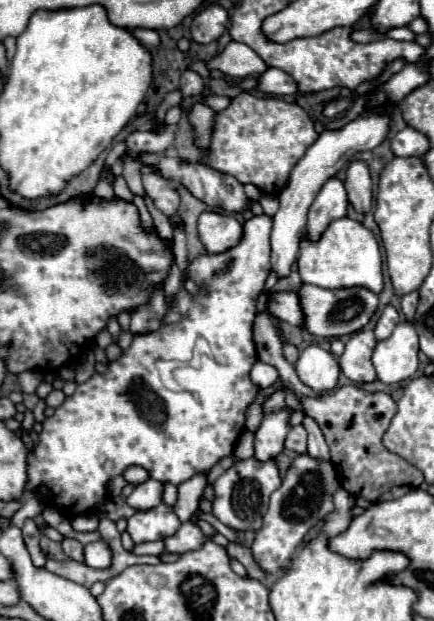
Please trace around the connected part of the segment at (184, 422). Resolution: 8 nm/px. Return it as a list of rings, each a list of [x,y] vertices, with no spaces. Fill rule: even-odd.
[[[267,215],[253,217],[253,219],[249,219],[249,221],[243,225],[243,237],[241,237],[241,241],[239,241],[235,247],[231,247],[229,251],[225,251],[225,253],[221,253],[221,255],[209,255],[209,253],[205,253],[205,255],[195,257],[195,259],[187,265],[187,273],[183,275],[183,281],[185,281],[185,279],[195,281],[197,287],[199,287],[199,291],[197,291],[195,295],[191,295],[191,293],[185,291],[185,287],[181,287],[179,293],[173,295],[171,301],[169,301],[169,305],[167,305],[165,317],[189,317],[189,319],[185,319],[185,321],[179,323],[179,325],[181,325],[181,331],[189,331],[189,333],[193,333],[195,337],[201,337],[201,339],[205,339],[205,341],[209,343],[209,349],[211,349],[211,351],[209,351],[209,355],[205,355],[205,357],[201,359],[203,369],[199,369],[199,387],[197,387],[193,393],[191,393],[191,391],[171,391],[171,389],[167,389],[167,387],[163,385],[163,381],[161,381],[161,377],[159,377],[159,371],[157,371],[155,363],[157,363],[159,359],[163,359],[163,353],[165,353],[165,349],[167,349],[165,343],[163,343],[163,335],[165,335],[165,333],[167,333],[167,335],[175,335],[175,331],[173,331],[171,327],[161,325],[157,331],[149,331],[149,333],[145,333],[145,335],[135,335],[131,347],[129,347],[127,351],[123,351],[119,359],[107,363],[107,371],[105,371],[105,373],[95,373],[95,375],[93,375],[91,379],[87,379],[85,383],[79,383],[77,389],[75,389],[75,393],[73,393],[71,397],[67,397],[65,403],[63,403],[61,407],[57,407],[55,413],[53,413],[51,417],[45,417],[45,421],[41,423],[43,429],[41,429],[41,433],[39,433],[39,441],[37,441],[37,443],[29,449],[29,453],[27,453],[27,479],[29,479],[29,483],[25,485],[25,493],[33,493],[37,487],[47,487],[47,491],[49,491],[49,495],[51,495],[49,505],[55,507],[63,517],[77,517],[77,515],[95,511],[95,509],[107,499],[107,483],[109,483],[113,477],[123,475],[123,471],[125,471],[127,467],[131,467],[131,465],[145,467],[145,469],[149,471],[149,475],[151,475],[153,479],[157,479],[157,481],[179,485],[179,483],[191,479],[195,473],[209,471],[219,459],[223,459],[223,457],[227,457],[227,455],[233,453],[235,443],[237,443],[239,435],[241,435],[243,429],[245,429],[245,409],[253,403],[253,399],[255,399],[255,395],[257,395],[257,391],[259,391],[259,387],[249,379],[249,371],[251,371],[253,363],[257,361],[255,343],[253,343],[253,319],[255,319],[255,311],[257,311],[257,299],[259,299],[259,295],[263,293],[263,287],[265,287],[265,281],[267,281],[267,275],[269,275],[269,269],[271,269],[271,261],[269,261],[269,255],[271,255],[271,249],[269,249],[269,233],[271,233],[271,219],[269,219]]]

